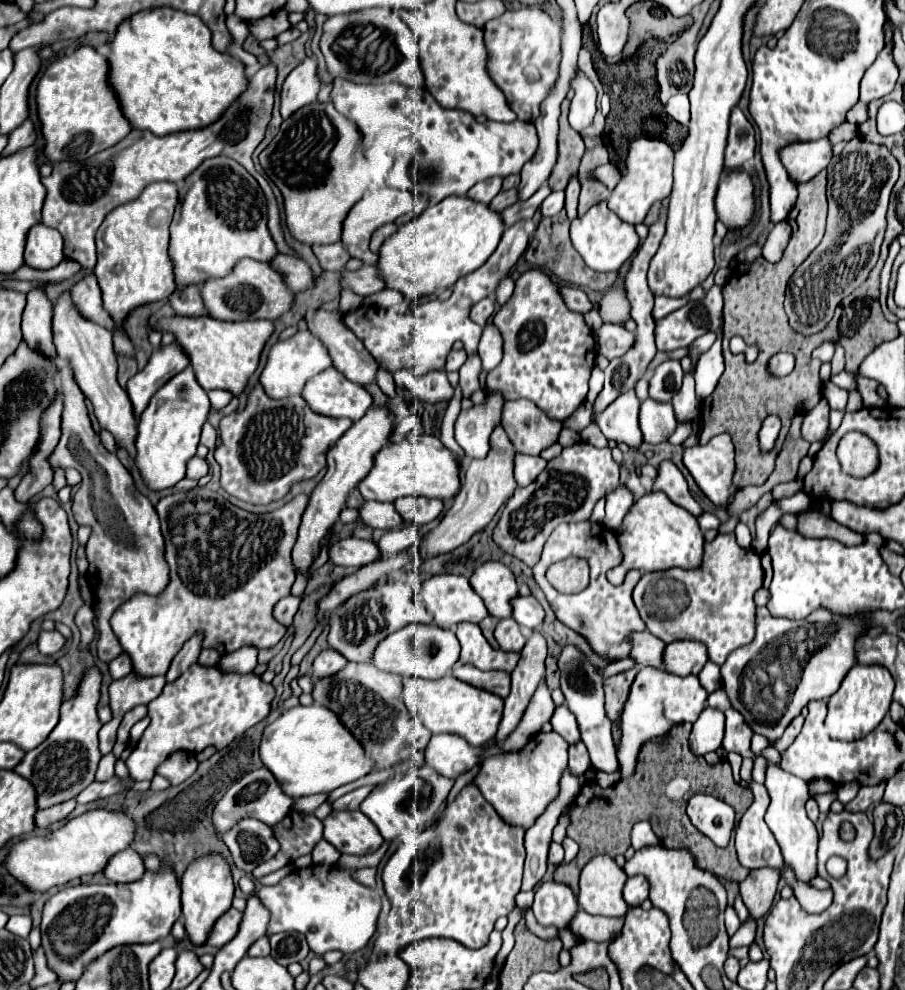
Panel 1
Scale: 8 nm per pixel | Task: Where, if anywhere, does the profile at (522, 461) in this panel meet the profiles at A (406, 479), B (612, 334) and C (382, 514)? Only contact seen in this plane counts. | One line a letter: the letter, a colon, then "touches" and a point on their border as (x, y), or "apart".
A: apart
B: apart
C: apart

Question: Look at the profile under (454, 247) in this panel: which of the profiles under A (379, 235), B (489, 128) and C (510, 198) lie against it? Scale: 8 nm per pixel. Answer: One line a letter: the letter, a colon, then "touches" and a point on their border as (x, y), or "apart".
A: touches (386, 239)
B: touches (446, 197)
C: touches (492, 210)

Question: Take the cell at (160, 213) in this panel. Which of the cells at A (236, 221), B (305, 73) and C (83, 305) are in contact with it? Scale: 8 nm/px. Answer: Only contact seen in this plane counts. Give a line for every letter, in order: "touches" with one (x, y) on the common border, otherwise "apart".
A: touches (169, 237)
B: apart
C: touches (101, 299)

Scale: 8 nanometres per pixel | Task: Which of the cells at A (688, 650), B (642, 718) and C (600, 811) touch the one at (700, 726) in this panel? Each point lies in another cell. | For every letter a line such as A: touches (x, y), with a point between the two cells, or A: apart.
A: apart
B: touches (699, 713)
C: touches (688, 744)

